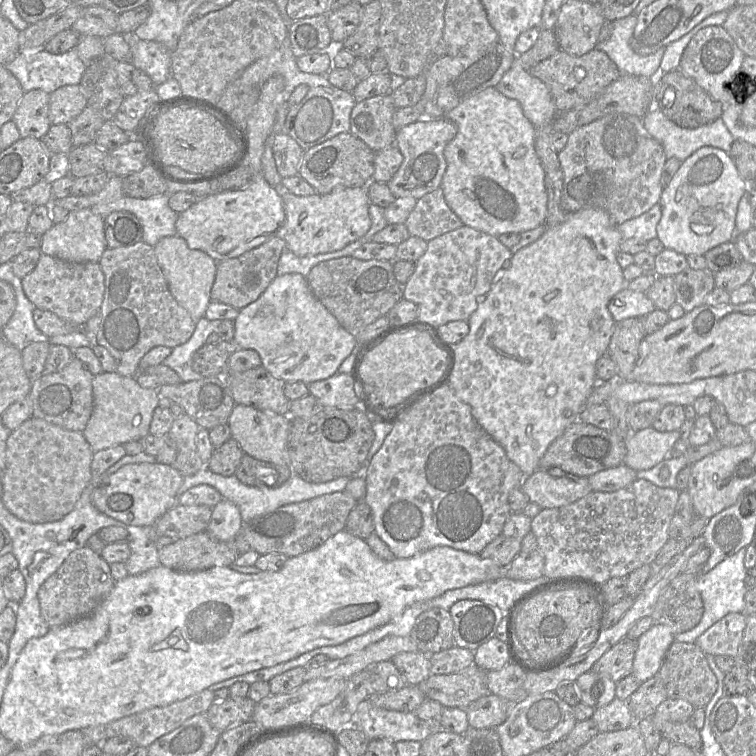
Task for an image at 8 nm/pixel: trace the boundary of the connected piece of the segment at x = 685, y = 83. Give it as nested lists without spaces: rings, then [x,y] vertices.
[[[679,70],[659,73],[653,79],[653,103],[671,121],[683,128],[697,128],[722,116],[722,105],[700,87],[692,78]]]

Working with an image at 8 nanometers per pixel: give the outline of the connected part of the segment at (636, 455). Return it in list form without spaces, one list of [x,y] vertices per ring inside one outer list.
[[[653,427],[632,432],[625,440],[626,456],[624,464],[635,471],[651,469],[668,457],[668,453],[680,437],[679,431],[659,432]]]

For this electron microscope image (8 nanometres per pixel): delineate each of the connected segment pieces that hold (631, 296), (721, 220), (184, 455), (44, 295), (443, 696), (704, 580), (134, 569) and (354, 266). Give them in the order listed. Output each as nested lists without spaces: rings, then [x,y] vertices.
[[[626,287],[610,300],[608,309],[617,323],[627,318],[644,317],[656,308],[645,292]]]
[[[703,146],[682,161],[671,182],[663,188],[659,204],[662,216],[657,225],[657,237],[665,249],[674,250],[685,256],[704,255],[712,248],[733,241],[736,235],[736,215],[738,204],[748,190],[748,182],[743,179],[729,153],[712,146]]]
[[[188,415],[175,419],[168,437],[177,446],[178,455],[172,464],[183,476],[192,475],[206,467],[207,463],[201,460],[197,448],[199,425]]]
[[[42,254],[37,266],[22,278],[22,288],[35,308],[50,311],[74,326],[83,327],[100,310],[105,277],[98,262],[72,263]]]
[[[476,665],[454,674],[430,675],[417,686],[426,699],[438,701],[444,707],[461,709],[490,694],[487,671]]]
[[[741,548],[734,555],[727,557],[704,575],[697,575],[697,589],[701,595],[704,612],[696,627],[674,635],[674,641],[695,643],[696,640],[713,624],[729,613],[743,613],[745,594],[748,590],[745,584],[747,569],[744,565],[746,548]]]
[[[125,527],[129,531],[127,538],[130,556],[125,567],[130,575],[137,575],[161,565],[159,548],[154,541],[155,532],[150,528]]]
[[[345,256],[315,265],[306,280],[314,296],[354,336],[379,317],[387,315],[403,299],[403,285],[394,276],[393,261]]]

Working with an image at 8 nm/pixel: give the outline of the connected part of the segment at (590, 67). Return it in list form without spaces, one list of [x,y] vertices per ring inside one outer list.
[[[593,49],[582,56],[573,56],[559,50],[528,71],[549,88],[558,113],[588,104],[622,75],[610,57],[599,49]]]

